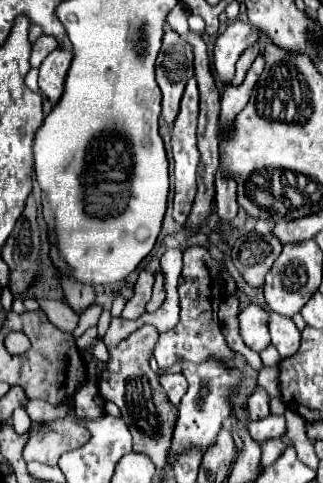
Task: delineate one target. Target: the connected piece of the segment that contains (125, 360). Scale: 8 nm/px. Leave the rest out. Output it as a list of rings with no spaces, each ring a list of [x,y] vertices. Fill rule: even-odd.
[[[145,325],[117,345],[107,347],[109,361],[99,375],[99,395],[105,401],[113,401],[121,409],[121,417],[129,425],[129,431],[133,435],[133,451],[147,453],[155,467],[161,467],[161,463],[165,463],[165,451],[169,449],[169,437],[177,419],[177,407],[169,403],[159,377],[149,365],[157,335],[159,333],[155,327]]]

